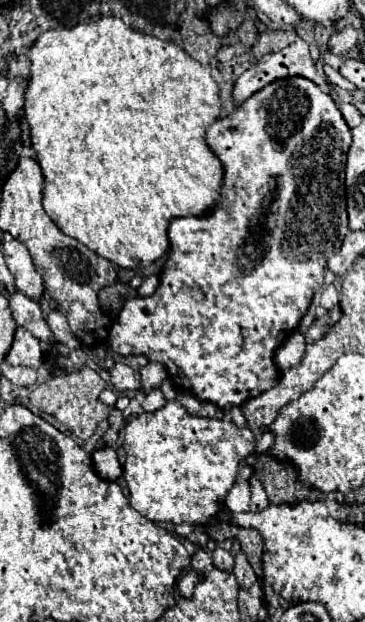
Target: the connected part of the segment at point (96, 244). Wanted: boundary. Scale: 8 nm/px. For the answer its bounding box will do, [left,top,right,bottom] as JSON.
[24,16,222,269]

